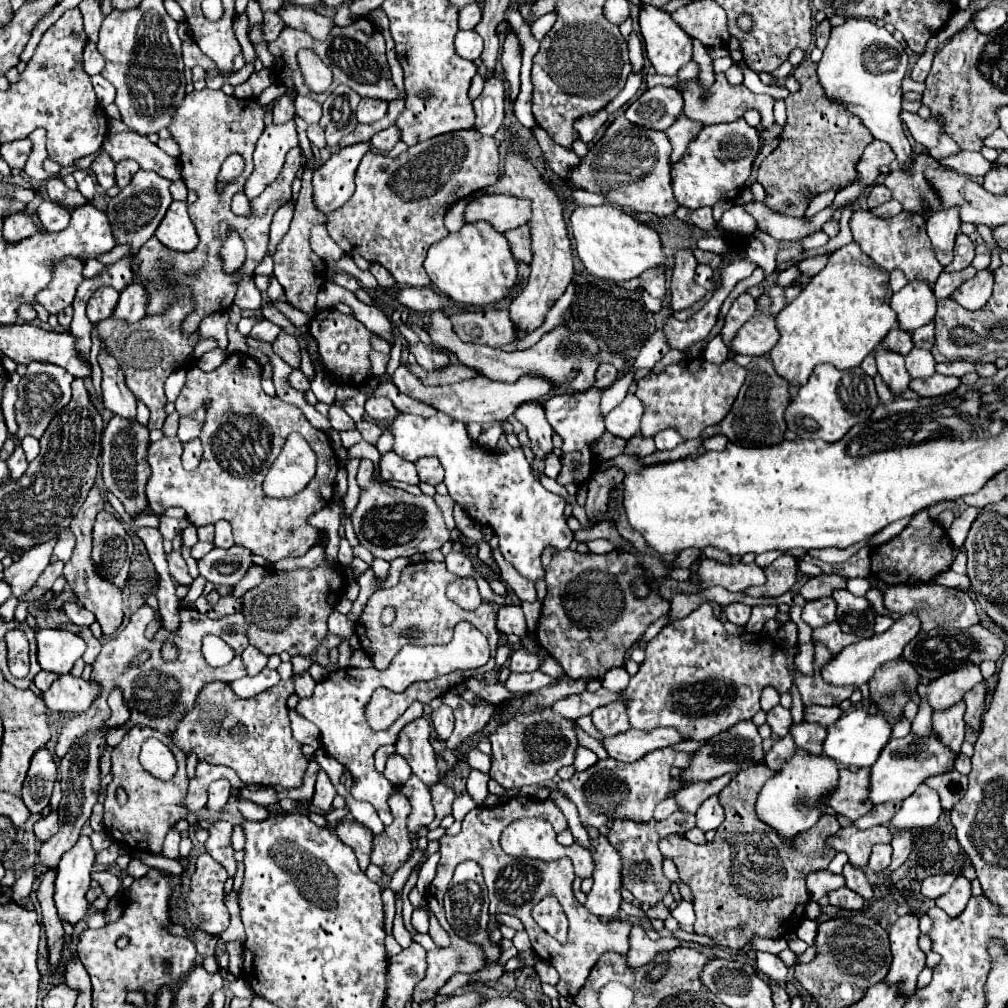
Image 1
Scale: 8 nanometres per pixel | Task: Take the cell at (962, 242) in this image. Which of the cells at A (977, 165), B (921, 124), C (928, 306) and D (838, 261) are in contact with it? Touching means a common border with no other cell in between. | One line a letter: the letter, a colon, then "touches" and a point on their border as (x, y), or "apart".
A: apart
B: apart
C: apart
D: apart

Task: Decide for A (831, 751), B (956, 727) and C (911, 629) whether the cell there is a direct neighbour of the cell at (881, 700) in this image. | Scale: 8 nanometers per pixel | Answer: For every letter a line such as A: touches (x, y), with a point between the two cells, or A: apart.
A: touches (884, 716)
B: apart
C: touches (881, 665)

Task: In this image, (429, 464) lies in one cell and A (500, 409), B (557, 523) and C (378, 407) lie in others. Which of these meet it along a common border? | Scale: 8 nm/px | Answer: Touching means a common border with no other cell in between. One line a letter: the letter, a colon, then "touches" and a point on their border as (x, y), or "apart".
A: apart
B: touches (439, 462)
C: apart

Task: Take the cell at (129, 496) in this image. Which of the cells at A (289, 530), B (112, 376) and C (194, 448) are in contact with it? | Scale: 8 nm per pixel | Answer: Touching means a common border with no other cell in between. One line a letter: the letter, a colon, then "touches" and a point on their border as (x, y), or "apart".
A: touches (149, 475)
B: touches (125, 418)
C: apart

